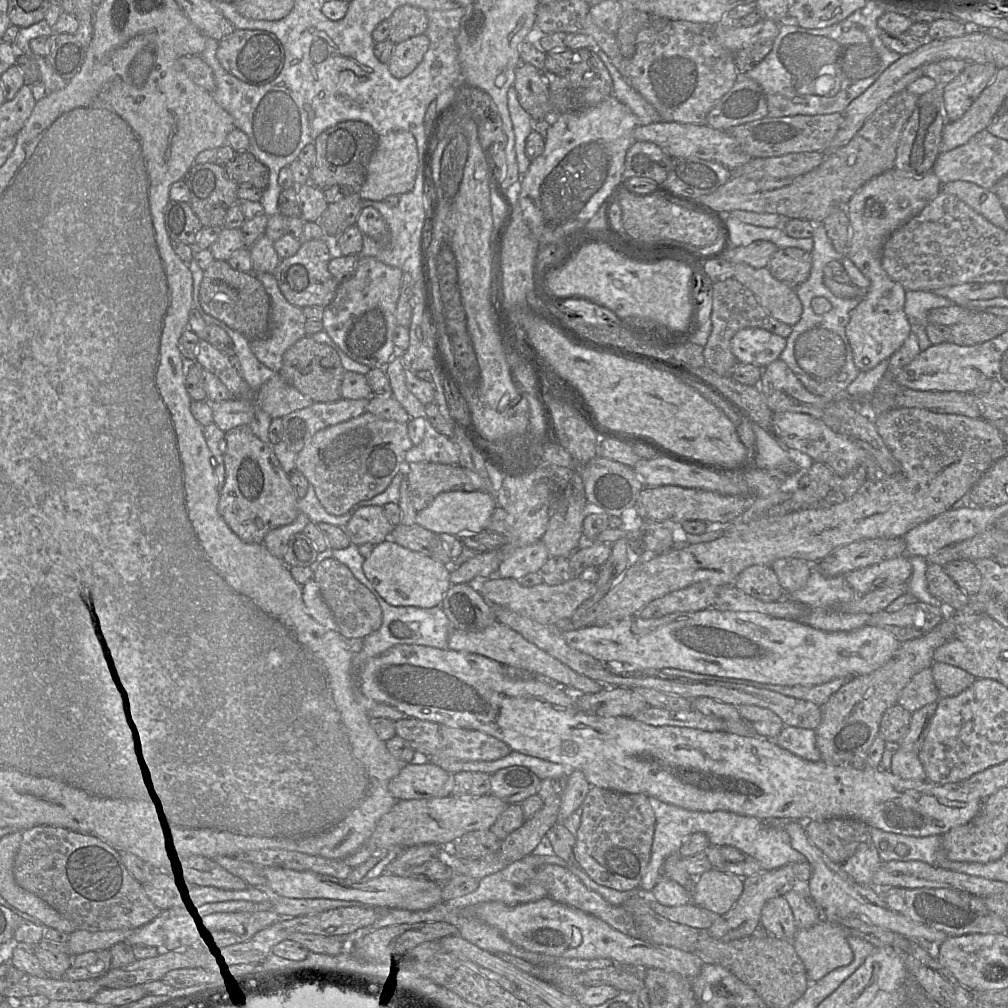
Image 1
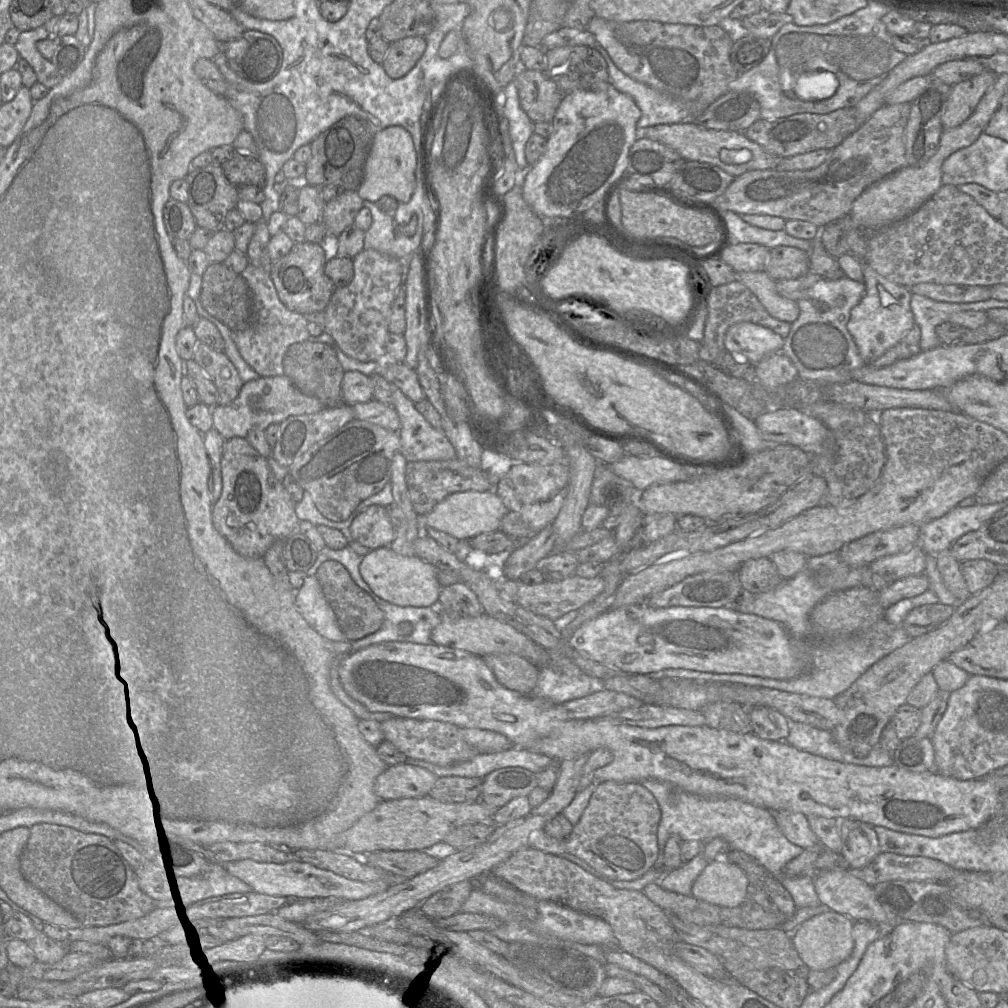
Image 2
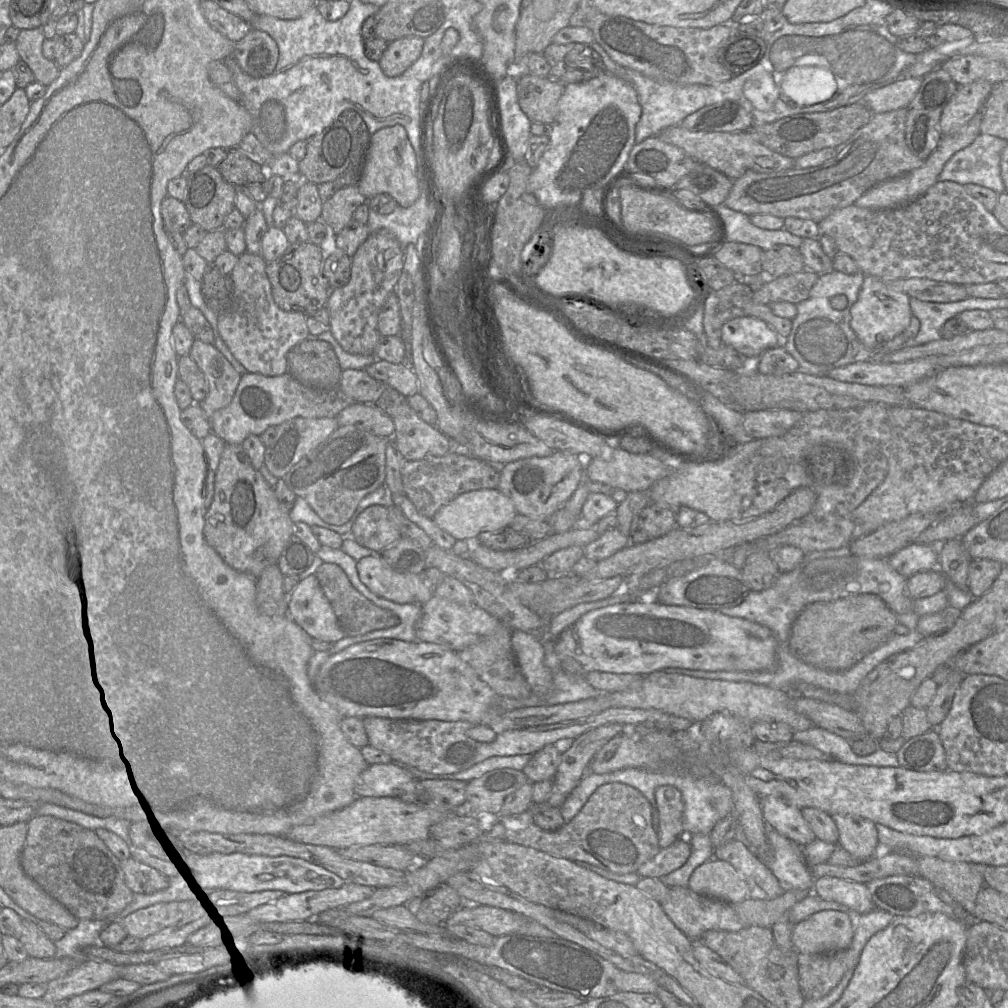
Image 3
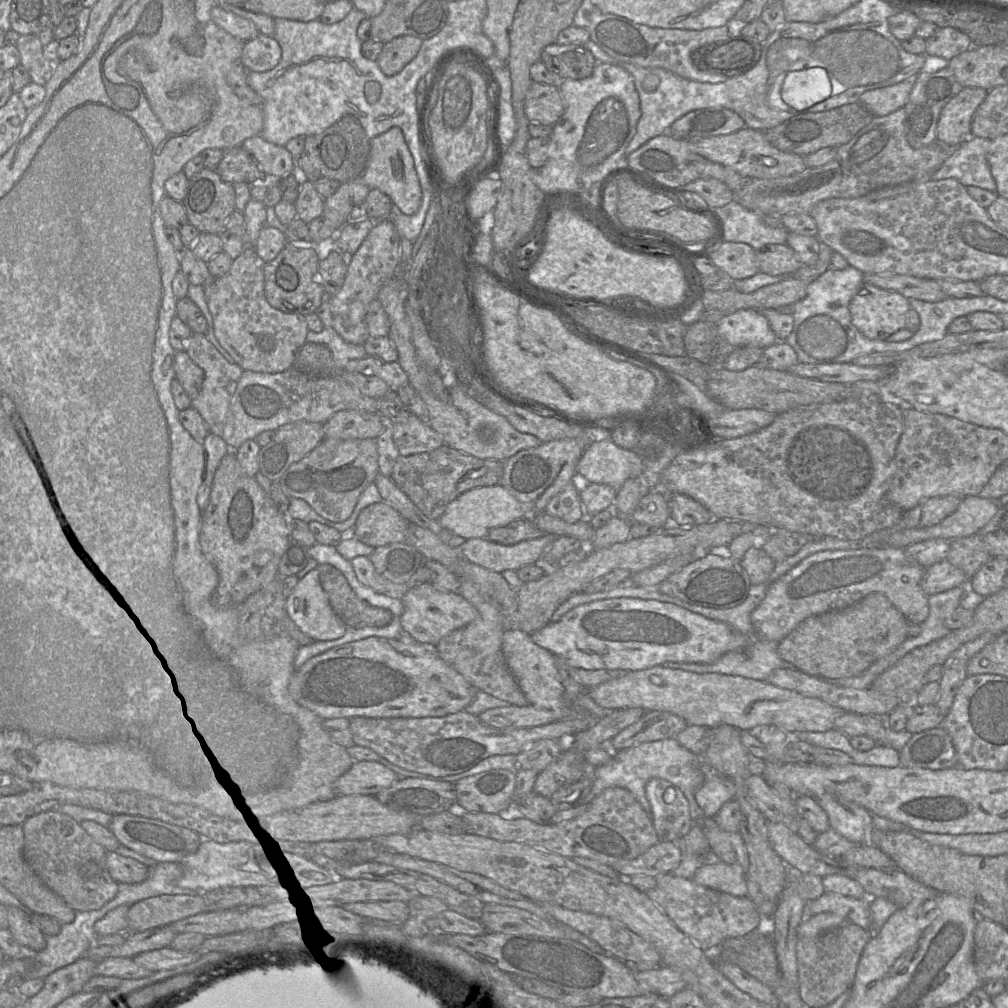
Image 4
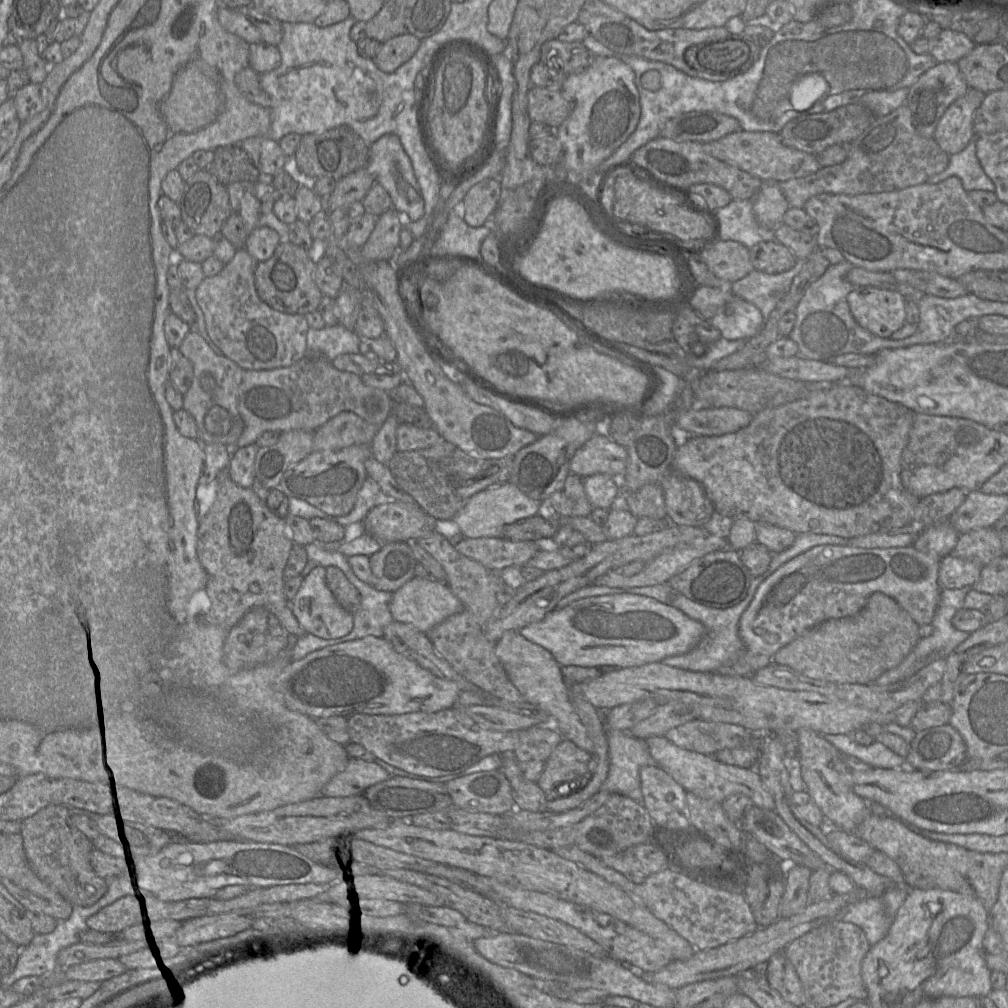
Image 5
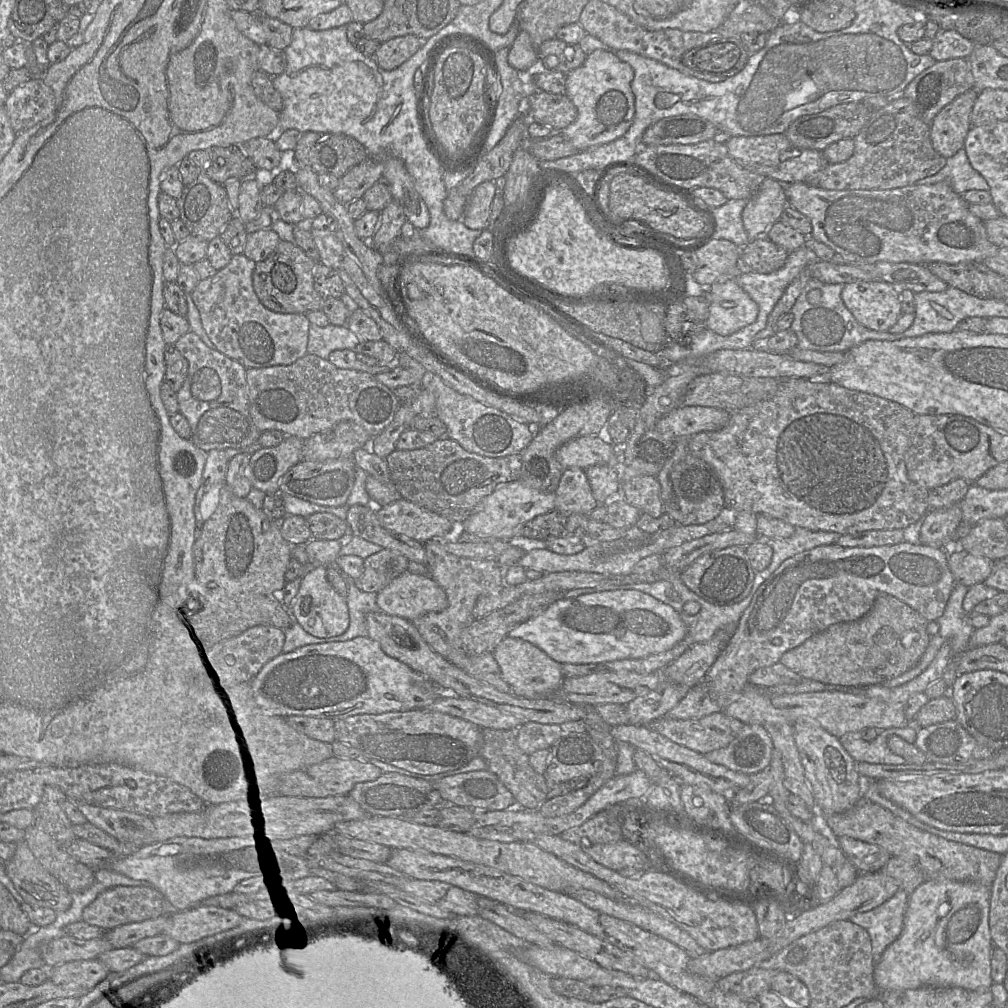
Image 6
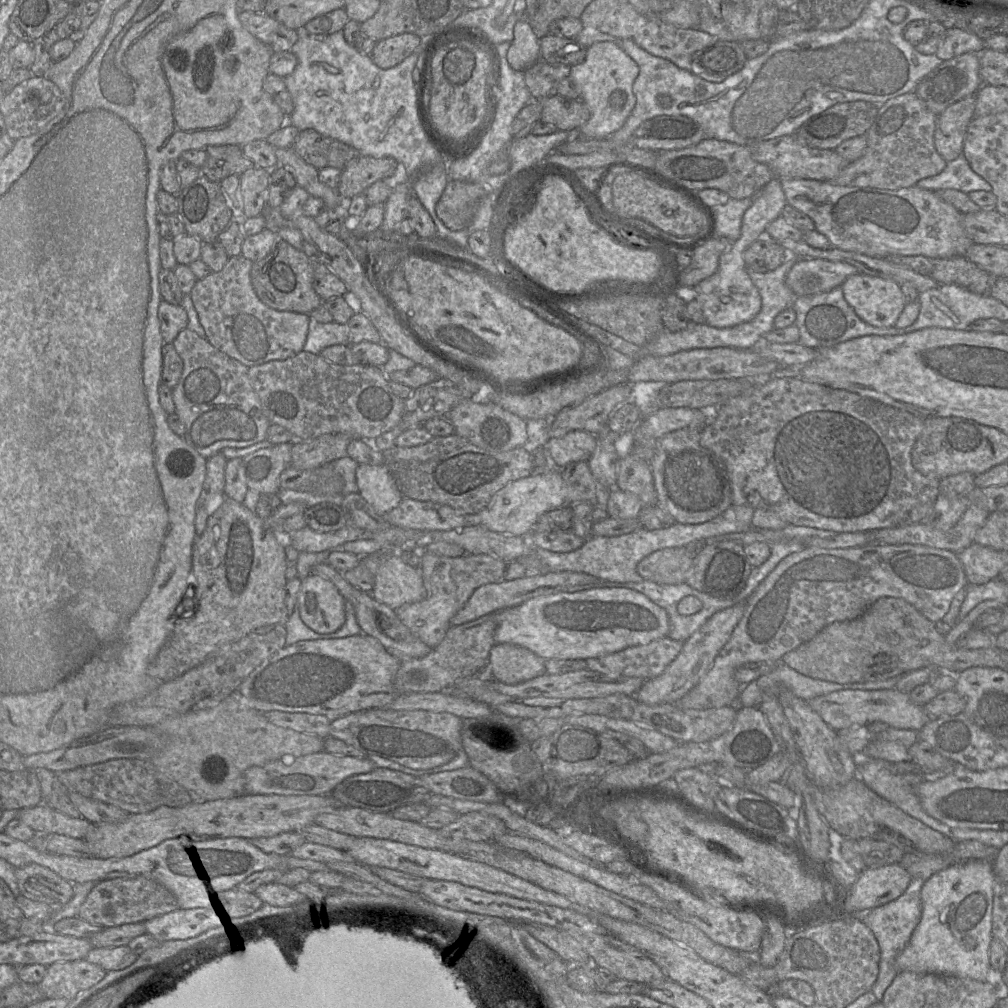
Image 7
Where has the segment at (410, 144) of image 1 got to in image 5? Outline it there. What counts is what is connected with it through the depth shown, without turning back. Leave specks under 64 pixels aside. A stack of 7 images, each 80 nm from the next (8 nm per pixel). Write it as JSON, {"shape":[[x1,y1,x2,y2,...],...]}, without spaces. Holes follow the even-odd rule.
{"shape":[[385,134,369,147,367,171,390,195,392,208,405,221,417,221,424,215,424,200,417,179,414,175,411,160,404,151,400,139,395,134]]}

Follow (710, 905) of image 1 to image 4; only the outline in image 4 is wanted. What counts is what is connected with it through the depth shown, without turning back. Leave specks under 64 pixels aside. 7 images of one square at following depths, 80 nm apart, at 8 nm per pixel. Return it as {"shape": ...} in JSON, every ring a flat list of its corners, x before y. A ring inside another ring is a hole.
{"shape":[[708,860,695,873,693,880,702,886,736,897,747,897,745,872,737,865]]}

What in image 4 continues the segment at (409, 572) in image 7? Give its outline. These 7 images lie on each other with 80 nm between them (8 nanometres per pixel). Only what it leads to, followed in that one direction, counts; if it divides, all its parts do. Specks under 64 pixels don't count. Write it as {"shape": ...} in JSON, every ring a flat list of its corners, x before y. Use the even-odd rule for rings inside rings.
{"shape":[[412,583,412,587,402,598,402,603,403,630,418,643,434,646,452,631,468,625,478,615,476,608,460,594,441,591,432,583]]}

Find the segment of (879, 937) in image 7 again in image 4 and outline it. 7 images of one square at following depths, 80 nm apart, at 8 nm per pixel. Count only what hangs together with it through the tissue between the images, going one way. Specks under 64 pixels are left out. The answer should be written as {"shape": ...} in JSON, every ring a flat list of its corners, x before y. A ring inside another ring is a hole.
{"shape":[[825,892,818,899,806,903,802,922,820,913,833,913,844,918,845,923,852,923,869,930,871,901,868,896,855,899,838,893]]}

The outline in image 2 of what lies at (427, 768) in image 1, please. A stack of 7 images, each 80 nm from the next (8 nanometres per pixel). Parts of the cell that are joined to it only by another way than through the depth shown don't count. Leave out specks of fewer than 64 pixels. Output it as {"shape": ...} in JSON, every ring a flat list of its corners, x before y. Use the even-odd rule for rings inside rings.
{"shape":[[410,764,388,766,375,780,374,792,380,800,427,796,438,777]]}

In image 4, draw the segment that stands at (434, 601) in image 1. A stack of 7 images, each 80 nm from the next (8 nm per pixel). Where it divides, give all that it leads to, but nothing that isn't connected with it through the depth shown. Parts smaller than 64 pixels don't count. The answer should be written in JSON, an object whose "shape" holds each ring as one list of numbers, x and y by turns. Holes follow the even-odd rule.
{"shape":[[357,556,350,561,358,580,380,594,402,600,412,587,412,583,397,584,380,576,369,556]]}

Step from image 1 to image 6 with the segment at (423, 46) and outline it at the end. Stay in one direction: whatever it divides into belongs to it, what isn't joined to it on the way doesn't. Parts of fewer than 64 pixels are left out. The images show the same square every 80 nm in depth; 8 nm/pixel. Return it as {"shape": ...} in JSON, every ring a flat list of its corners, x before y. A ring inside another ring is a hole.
{"shape":[[411,34,392,38,379,45,373,58,383,70,394,70,410,59,426,40]]}

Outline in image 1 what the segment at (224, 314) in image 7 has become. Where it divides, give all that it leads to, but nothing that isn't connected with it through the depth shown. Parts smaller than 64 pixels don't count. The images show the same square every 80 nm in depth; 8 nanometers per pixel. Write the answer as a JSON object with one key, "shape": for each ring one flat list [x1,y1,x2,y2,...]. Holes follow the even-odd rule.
{"shape":[[255,273,269,295,271,308,268,319,268,332,265,337,250,340,250,348,257,359,269,369,279,372,282,367,284,352,296,341,306,335,305,317,302,308,290,304,279,289,275,275,271,273]]}

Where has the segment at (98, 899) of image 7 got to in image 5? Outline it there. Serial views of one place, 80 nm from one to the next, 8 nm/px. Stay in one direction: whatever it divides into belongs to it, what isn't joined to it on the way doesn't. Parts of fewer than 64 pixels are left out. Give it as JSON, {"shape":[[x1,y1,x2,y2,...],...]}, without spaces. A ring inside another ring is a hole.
{"shape":[[127,894,101,908,86,920,87,927,100,932,119,934,137,921,140,896]]}

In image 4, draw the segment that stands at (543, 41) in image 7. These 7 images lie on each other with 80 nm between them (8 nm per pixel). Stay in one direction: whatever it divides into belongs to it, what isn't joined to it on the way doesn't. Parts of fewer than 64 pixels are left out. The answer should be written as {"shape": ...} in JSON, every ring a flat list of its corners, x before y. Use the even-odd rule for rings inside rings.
{"shape":[[551,43,543,49,540,60,562,80,586,78,598,63,582,44]]}

